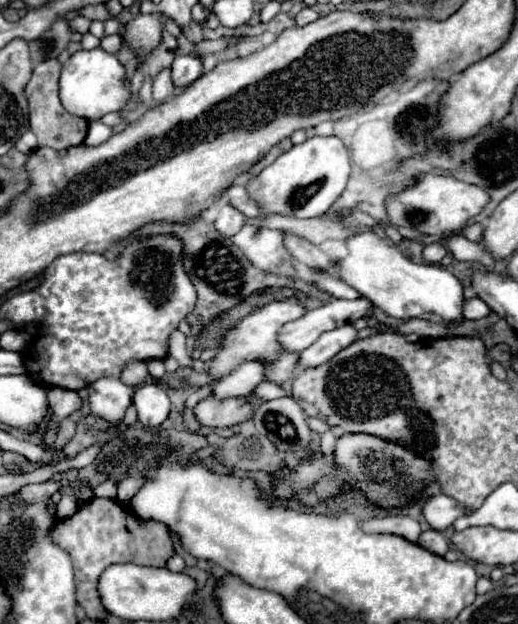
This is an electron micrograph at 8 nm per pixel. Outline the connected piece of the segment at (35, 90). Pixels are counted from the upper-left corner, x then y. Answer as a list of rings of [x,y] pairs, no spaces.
[[[48,58],[46,62],[36,64],[34,72],[26,84],[26,90],[24,90],[28,104],[30,104],[30,130],[38,138],[38,148],[50,146],[54,150],[64,150],[70,146],[78,146],[84,142],[86,132],[88,132],[88,120],[68,114],[58,98],[60,70],[62,70],[62,64],[56,58]]]

